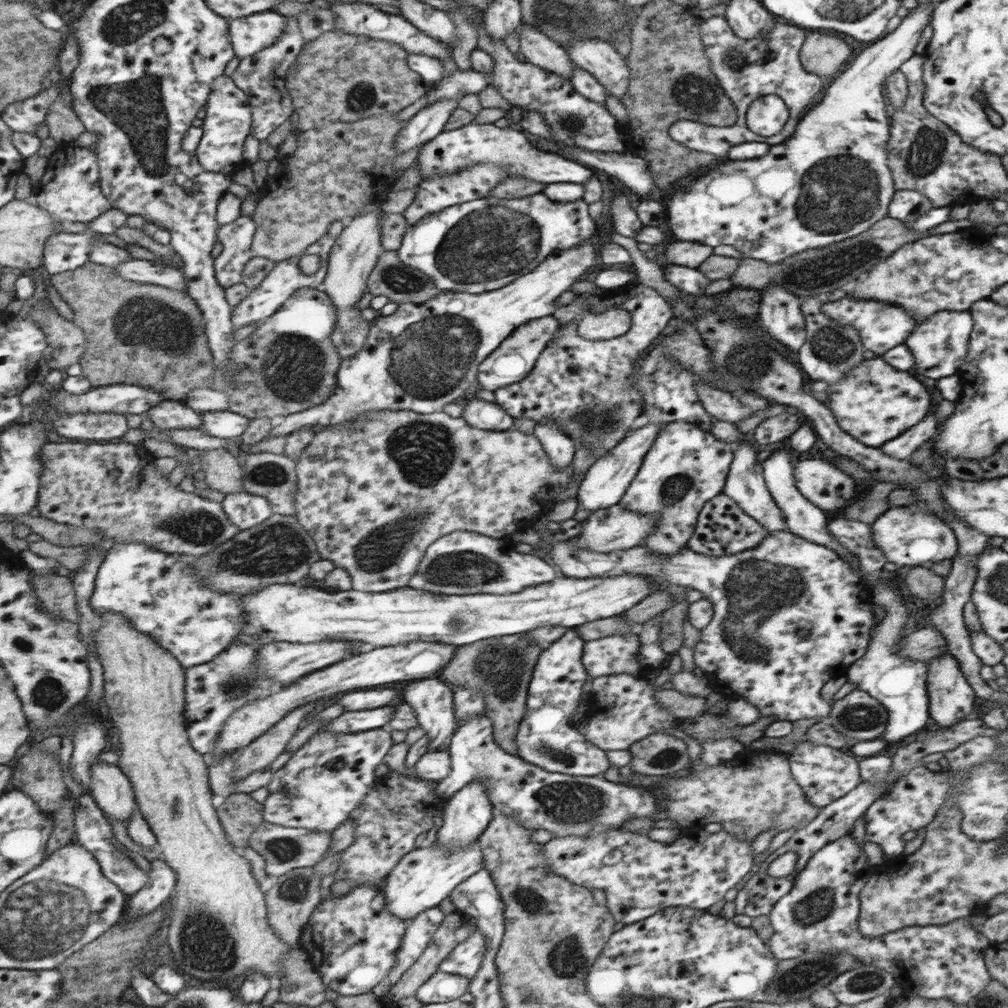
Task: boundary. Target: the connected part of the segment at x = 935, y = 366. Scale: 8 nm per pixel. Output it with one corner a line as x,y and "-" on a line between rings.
941,311
916,325
914,331
904,342
914,356
914,371
926,378
934,378
934,380
956,374
960,364
966,358
973,324
974,321
969,311

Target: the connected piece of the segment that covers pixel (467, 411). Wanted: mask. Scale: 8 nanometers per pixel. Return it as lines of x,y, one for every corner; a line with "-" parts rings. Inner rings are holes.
472,398
462,413
464,420
469,421
474,428
488,431
514,429
514,417
506,414
495,402

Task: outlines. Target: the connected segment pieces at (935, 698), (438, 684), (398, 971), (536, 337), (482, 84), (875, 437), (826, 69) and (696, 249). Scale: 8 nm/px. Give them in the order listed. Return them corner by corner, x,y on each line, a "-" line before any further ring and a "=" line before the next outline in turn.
949,652
928,662
929,713
946,730
972,712
975,692
=
439,676
418,679
410,684
406,683
401,702
408,703
416,713
418,726
422,727
428,735
428,751
446,749
450,736
457,728
456,705
453,703
454,689
=
438,905
422,912
408,923
404,942
401,944
400,950
397,951
397,963
394,964
394,970
390,972
388,979
378,984
378,989
374,992
376,997
386,996
390,986
398,982
404,971
418,960
418,957
424,952
424,948
428,946
428,942
432,940
436,930
440,928
440,924
444,923
446,917
447,915
=
551,315
542,319
530,320
516,328
500,344
497,350
486,356
484,362
480,364
480,374
478,374
478,380
482,382
480,388
494,392
498,388
509,387
510,384
520,383
536,366
541,352
545,350
547,344
553,339
554,332
557,332
559,327
558,320
=
457,70
451,77
444,79
440,86
430,88
427,107
444,98
454,98
459,102
466,93
479,94
488,84
491,84
490,79
483,73
=
881,356
866,359
846,372
846,376
826,390
828,404
841,429
862,440
869,447
880,447
889,440
905,434
928,415
930,394
922,382
912,378
908,371
894,368
=
812,32
805,38
800,60
810,73
832,80
834,74
842,73
855,54
852,46
848,46
848,42
844,42
842,38
=
672,240
666,242
665,257
674,265
698,267
713,254
713,247
700,242

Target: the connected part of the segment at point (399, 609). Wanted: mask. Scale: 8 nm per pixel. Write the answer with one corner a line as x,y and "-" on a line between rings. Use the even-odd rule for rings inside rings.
622,574
621,576
610,576
606,578
594,578
594,579
574,579
568,577
559,577
558,579
552,580
550,583
540,584
534,587
526,588
522,593
518,592
514,595
490,595
490,594
476,594
476,595
436,595
430,592
420,591
409,587
396,588
395,590
388,592
359,592
358,590
350,590
344,592
338,592
338,594
330,594
330,592
324,592
324,590
318,590
314,587
302,587
295,586
294,584
276,584
267,587
258,593
253,593
246,596
246,609
248,609
248,626
244,628
242,636
236,640
234,646
239,644
256,644
257,646
264,646
273,643
281,642
292,642
296,644
316,644
322,642
322,640
340,640
340,638
348,638
348,640
362,640
362,642
370,642
372,646
395,646
396,644
404,644
409,642
415,642
416,640
438,642
439,644
454,644
457,647
473,644
480,642
484,639
493,639
494,637
518,635
519,633
527,633
534,629
546,625
558,625
566,627
580,627
584,623
592,623
600,619
610,619
616,615
622,615
626,610
630,610
636,603
644,598
649,597
653,594
657,584
653,582
655,578
648,575
634,575
634,574

